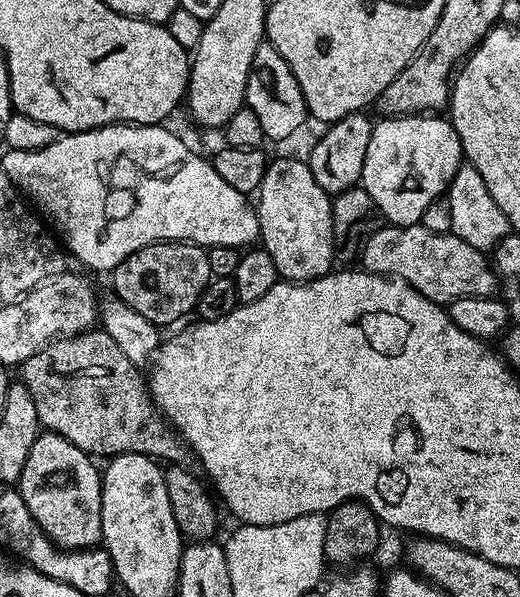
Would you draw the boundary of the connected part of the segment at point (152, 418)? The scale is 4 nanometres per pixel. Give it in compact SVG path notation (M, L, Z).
M89 330L77 336L54 339L25 364L19 365L18 372L19 383L24 384L26 390L30 390L30 398L34 398L34 410L38 410L41 429L57 432L89 456L111 458L121 456L124 452L133 452L172 466L188 466L193 463L194 456L188 445L153 404L147 383L142 376L140 378L141 369L118 350L117 343L106 332Z

